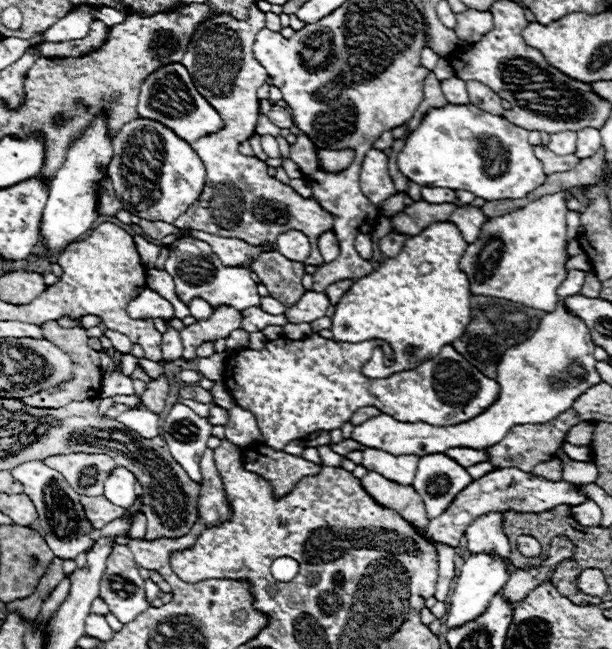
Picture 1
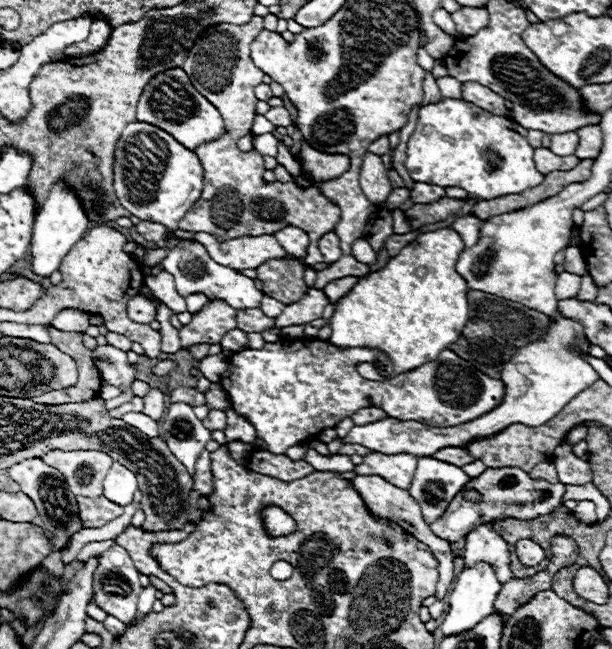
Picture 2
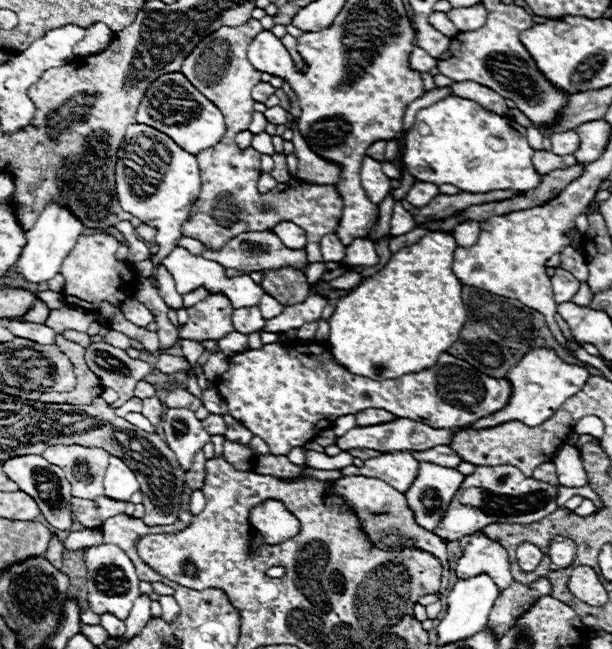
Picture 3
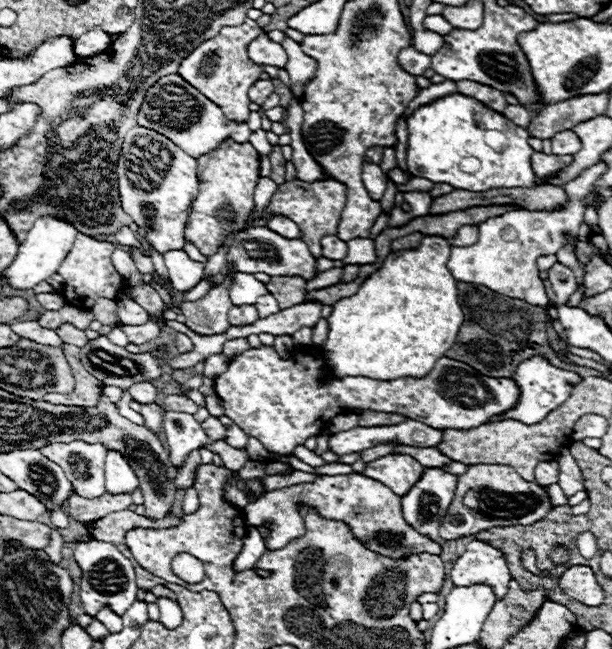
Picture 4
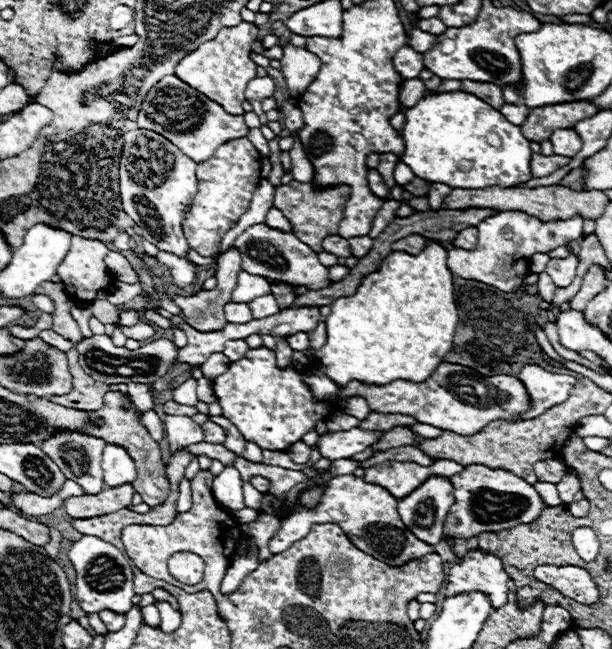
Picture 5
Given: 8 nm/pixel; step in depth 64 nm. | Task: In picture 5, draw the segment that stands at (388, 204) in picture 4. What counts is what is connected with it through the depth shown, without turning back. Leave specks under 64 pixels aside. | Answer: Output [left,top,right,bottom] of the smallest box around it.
[376,154,398,190]

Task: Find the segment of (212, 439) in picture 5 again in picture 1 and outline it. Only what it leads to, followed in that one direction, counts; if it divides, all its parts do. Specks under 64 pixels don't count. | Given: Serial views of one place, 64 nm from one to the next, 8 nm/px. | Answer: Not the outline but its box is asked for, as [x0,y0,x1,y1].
[208,406,228,426]

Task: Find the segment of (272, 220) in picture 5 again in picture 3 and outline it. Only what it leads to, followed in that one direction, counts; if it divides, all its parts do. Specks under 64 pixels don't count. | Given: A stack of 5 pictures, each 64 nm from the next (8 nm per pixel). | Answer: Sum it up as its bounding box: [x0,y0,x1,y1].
[272,222,306,248]

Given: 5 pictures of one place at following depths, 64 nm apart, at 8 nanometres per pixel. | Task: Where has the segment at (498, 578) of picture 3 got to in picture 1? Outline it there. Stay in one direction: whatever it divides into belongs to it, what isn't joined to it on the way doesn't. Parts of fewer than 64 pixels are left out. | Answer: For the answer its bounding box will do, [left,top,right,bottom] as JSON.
[466,512,510,562]

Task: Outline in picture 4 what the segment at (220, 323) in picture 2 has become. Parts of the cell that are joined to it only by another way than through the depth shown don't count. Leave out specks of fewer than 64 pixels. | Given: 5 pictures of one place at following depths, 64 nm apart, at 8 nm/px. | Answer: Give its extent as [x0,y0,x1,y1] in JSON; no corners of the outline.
[178,264,236,336]

